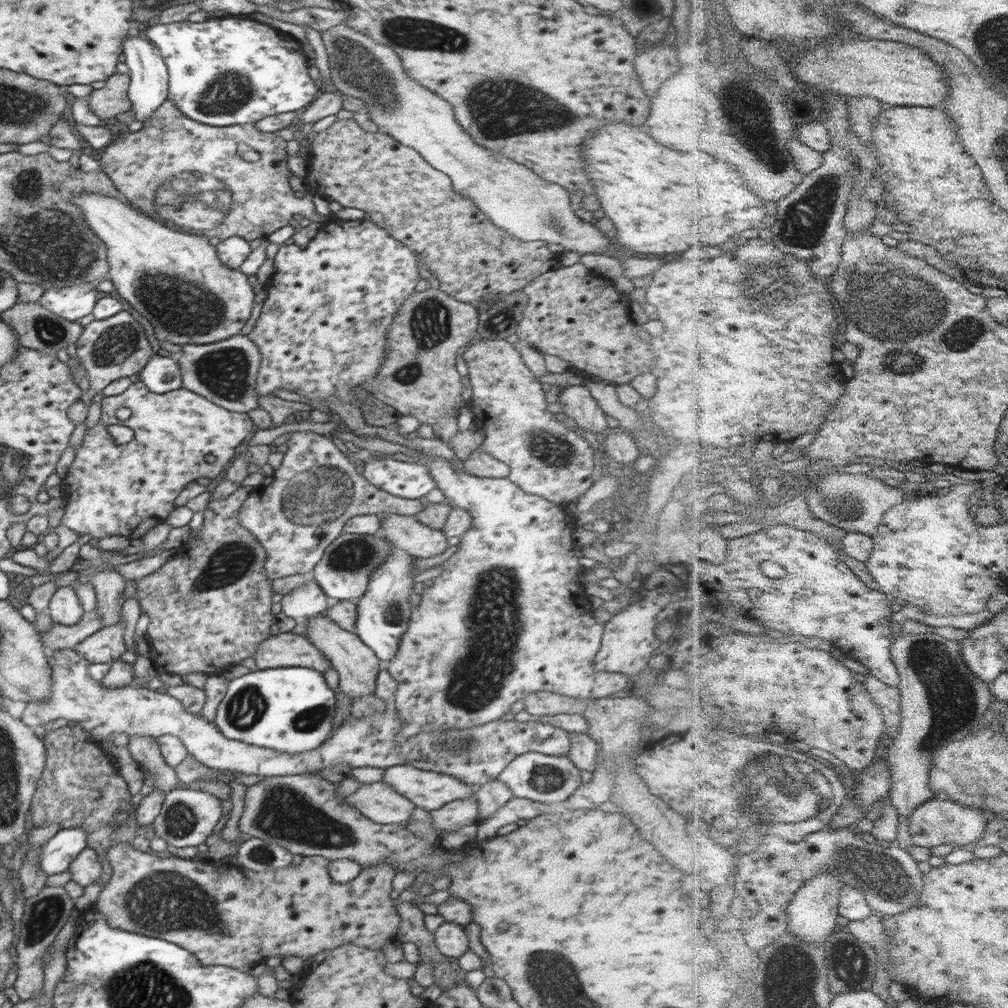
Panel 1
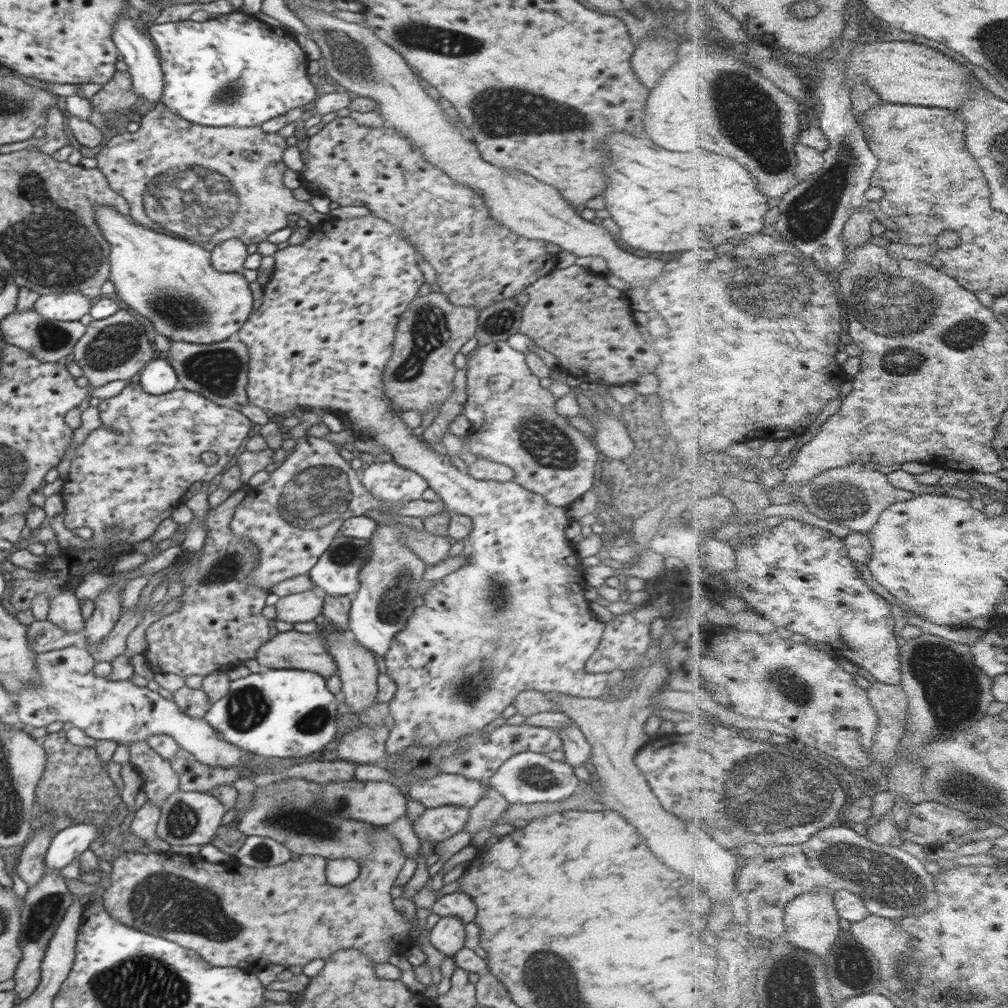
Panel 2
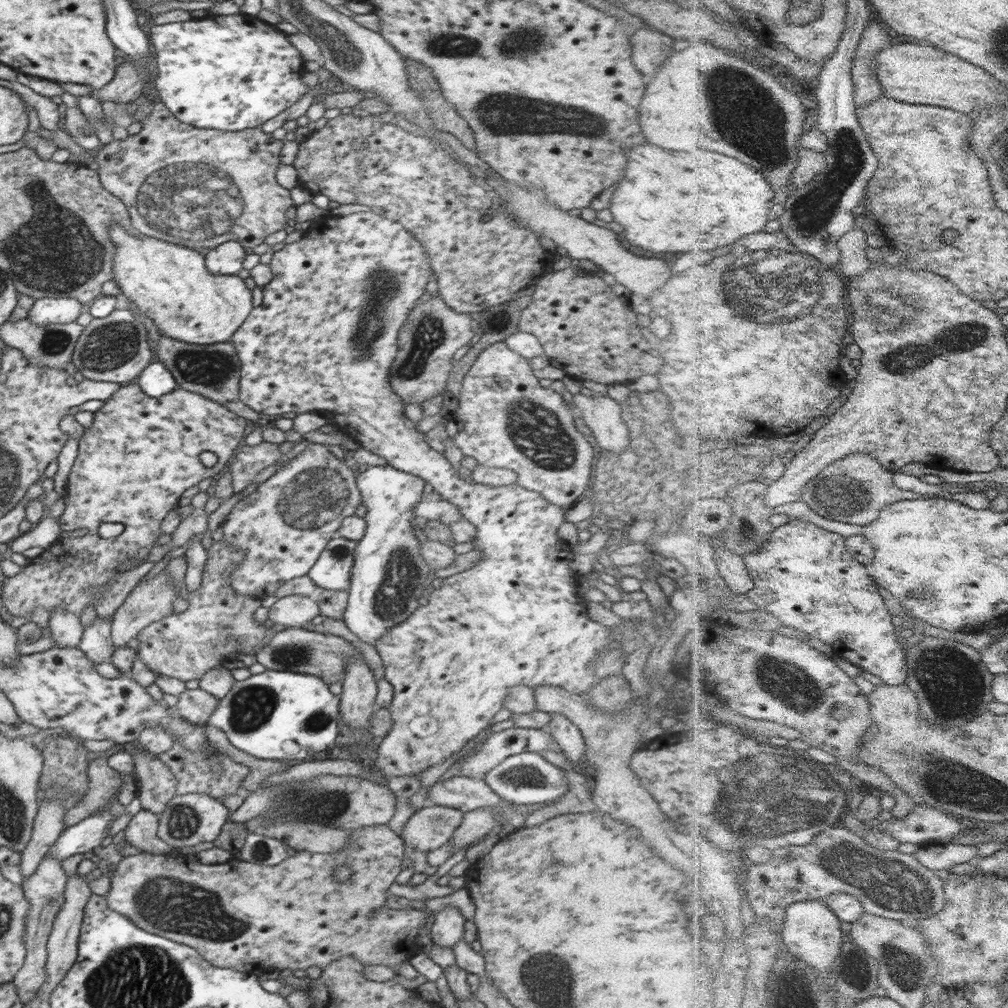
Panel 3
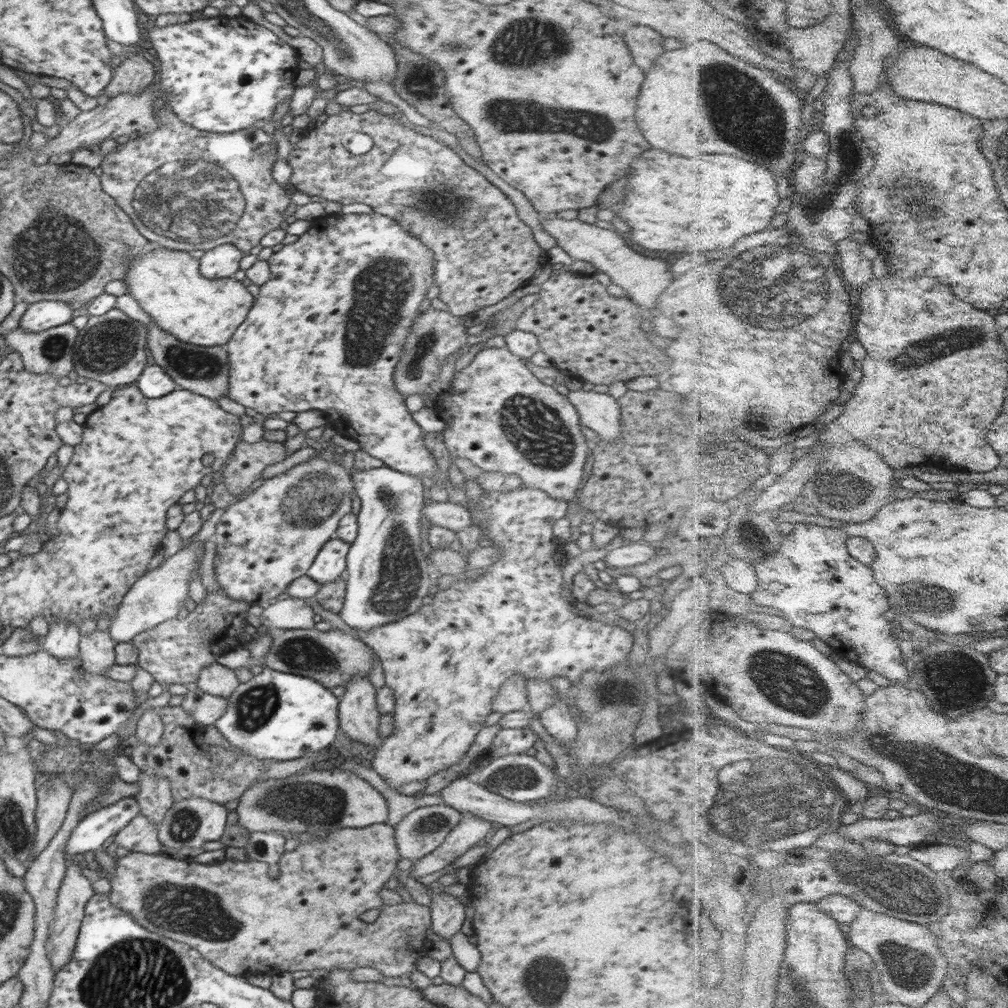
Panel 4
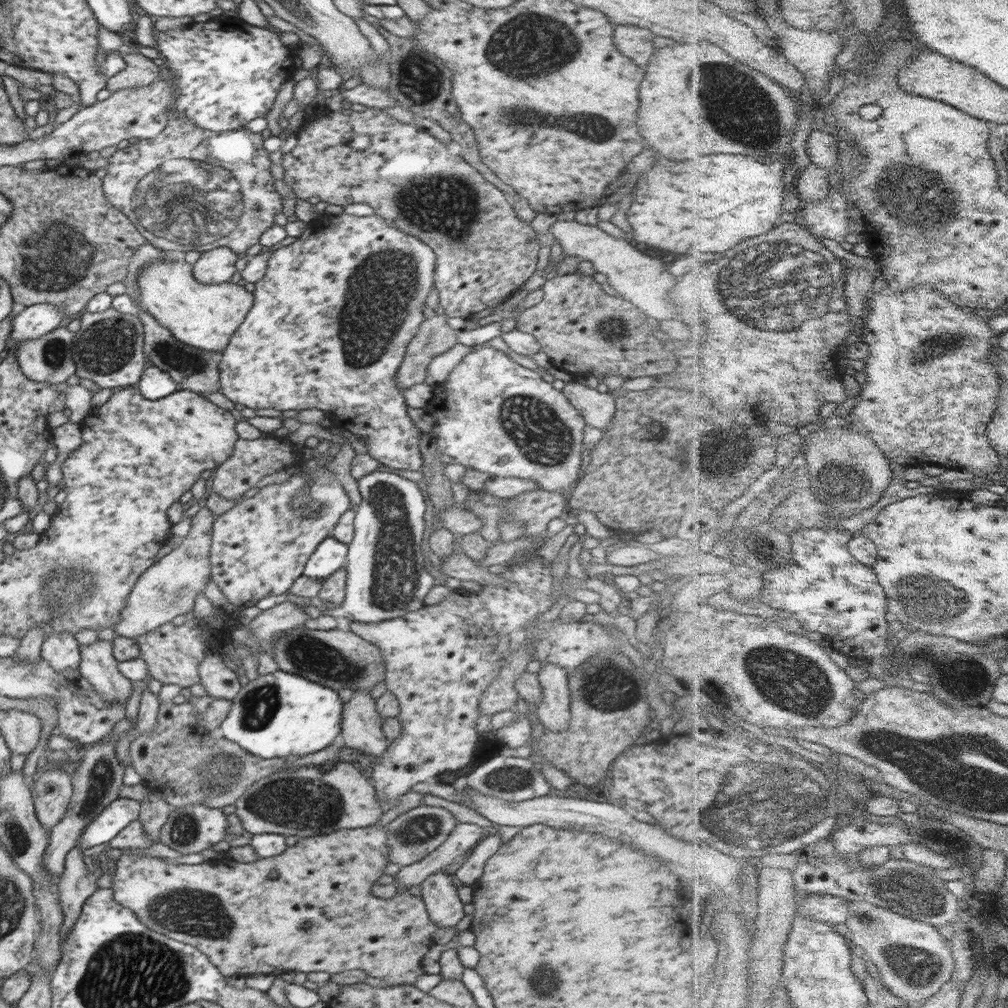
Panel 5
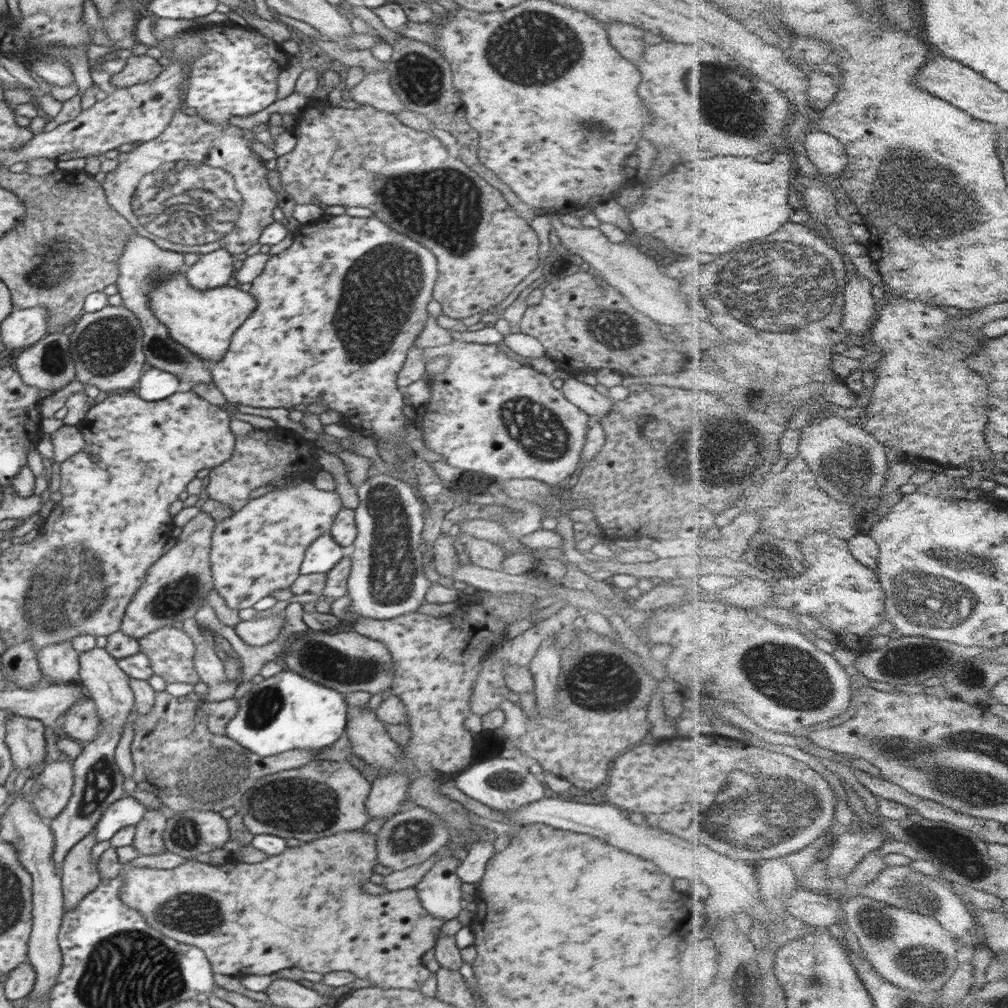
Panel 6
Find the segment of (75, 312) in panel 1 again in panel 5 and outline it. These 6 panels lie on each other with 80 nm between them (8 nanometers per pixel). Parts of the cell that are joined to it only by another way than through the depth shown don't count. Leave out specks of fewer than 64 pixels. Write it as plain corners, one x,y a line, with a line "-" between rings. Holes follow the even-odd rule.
40,303
24,307
22,312
13,316
9,338
16,342
36,340
58,329
64,318
65,314
51,304

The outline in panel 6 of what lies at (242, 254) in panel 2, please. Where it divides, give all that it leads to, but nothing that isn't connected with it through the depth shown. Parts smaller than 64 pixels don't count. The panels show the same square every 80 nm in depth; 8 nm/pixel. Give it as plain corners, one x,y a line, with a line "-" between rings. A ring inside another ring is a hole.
220,248
209,254
200,255
195,264
185,268
185,275
190,286
206,290
226,286
235,271
231,252

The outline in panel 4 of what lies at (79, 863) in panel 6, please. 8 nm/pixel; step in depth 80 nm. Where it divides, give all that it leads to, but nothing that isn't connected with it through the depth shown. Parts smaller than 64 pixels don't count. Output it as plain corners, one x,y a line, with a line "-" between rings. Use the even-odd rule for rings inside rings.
68,860
67,869
62,879
55,906
55,918
52,922
51,932
49,933
49,946
53,950
49,954
53,971
55,974
71,959
75,942
79,933
80,925
82,924
85,915
86,903
92,898
94,890
92,889
92,879
87,879
82,874
79,862

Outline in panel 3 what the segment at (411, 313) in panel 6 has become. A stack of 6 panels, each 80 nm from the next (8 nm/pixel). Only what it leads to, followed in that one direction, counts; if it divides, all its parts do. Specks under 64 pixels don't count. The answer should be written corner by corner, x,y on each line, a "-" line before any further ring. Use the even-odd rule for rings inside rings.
372,210
351,213
344,216
344,218
334,218
334,220
336,220
336,226
334,226
334,228
314,228
314,224
318,224
318,220
326,220
326,215
320,215
313,218
310,221
310,226
308,227
307,232
303,234
300,240
287,244
284,248
276,251
273,254
272,260
269,264
273,277
272,280
268,282
268,284
262,287
262,304
260,306
254,307
250,311
247,320
231,336
230,341
234,345
235,352
237,352
238,355
239,364
241,364
239,366
239,400
242,401
246,406
252,408
252,410
259,412
259,414
264,416
266,419
272,418
272,416
275,414
286,414
286,412
304,413
312,411
321,412
328,416
333,415
336,418
339,418
341,424
346,428
346,434
350,435
351,438
356,440
363,448
370,450
370,452
373,452
374,454
378,454
378,456
382,456
382,458
386,459
387,464
392,466
392,468
397,468
402,472
407,472
408,474
422,477
422,480
425,480
427,484
432,484
434,491
441,495
442,500
447,500
451,505
454,505
457,510
462,513
462,517
468,520
476,528
476,535
472,541
474,544
474,540
478,540
478,546
476,546
476,550
480,550
480,563
462,573
446,577
442,586
438,589
434,589
430,596
428,596
428,604
426,604
426,606
419,607
406,620
403,620
400,624
389,628
385,634
375,642
375,648
378,651
380,657
382,657
382,662
384,663
384,668
386,669
384,670
384,674
386,675
385,678
393,688
393,699
391,705
388,708
393,720
393,725
386,736
380,739
380,744
377,746
377,759
375,761
375,765
379,768
379,772
381,772
383,776
419,776
421,772
424,772
427,768
430,768
430,766
434,766
434,764
440,764
445,760
448,760
452,754
456,754
456,752
462,750
462,748
464,748
464,746
466,746
466,744
468,744
472,738
476,737
478,734
480,734
480,732
482,732
482,730
491,724
494,715
501,708
503,708
503,702
506,698
506,695
508,694
509,688
512,688
513,686
524,685
529,686
530,688
534,688
538,685
552,685
562,687
564,690
576,693
577,695
582,695
582,692
586,694
586,692
588,692
603,677
588,671
590,652
594,652
594,650
596,650
596,640
598,640
598,632
602,632
602,624
596,624
596,621
592,622
590,617
588,617
586,611
586,602
584,598
578,596
579,578
578,576
572,575
572,571
570,571
570,562
572,562
574,556
572,552
573,547
572,543
570,543
569,540
566,539
563,535
563,529
567,527
564,514
567,511
567,507
552,504
550,501
547,501
539,492
528,490
527,488
524,488
517,483
508,484
506,486
488,486
487,484
478,484
472,480
468,481
468,479
462,478
460,475
458,475
458,473
456,473
456,470
452,465
450,465
444,454
441,455
438,453
438,451
432,449
426,441
424,441
424,433
418,429
418,425
412,422
412,420
408,419
406,415
404,415
405,406
401,401
401,398
393,391
392,385
388,380
388,372
390,372
390,364
394,362
394,356
396,356
396,352
398,352
398,344
396,344
396,342
398,342
398,332
400,332
402,324
406,322
406,318
408,318
408,312
413,310
414,306
416,306
419,302
420,296
424,294
426,290
426,284
428,284
430,279
433,278
431,270
431,258
430,255
426,252
426,249
422,246
422,243
419,240
416,240
414,236
408,232
408,229
403,226
403,224
400,224
398,221
377,215
376,213
372,212

